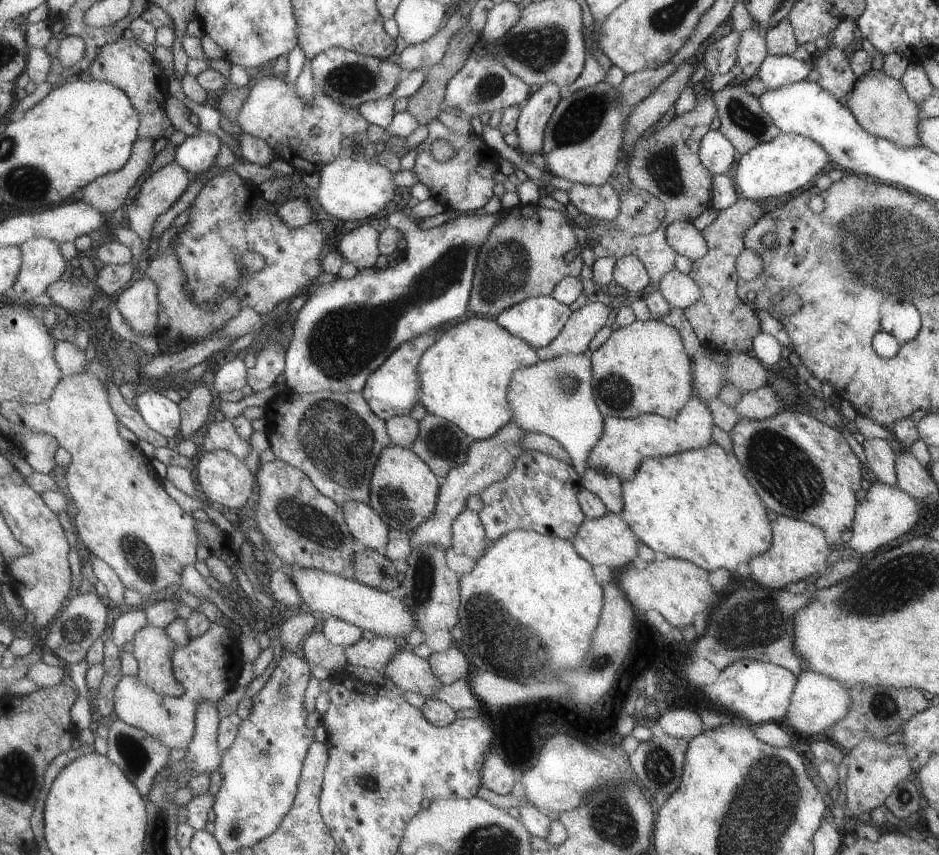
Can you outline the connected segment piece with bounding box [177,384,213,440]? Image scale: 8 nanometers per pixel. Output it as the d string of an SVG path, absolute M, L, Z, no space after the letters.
M197 384L197 388L193 388L191 394L181 402L183 428L177 438L187 440L199 428L203 428L211 416L211 406L213 406L213 396L211 396L209 388L205 388L205 384Z

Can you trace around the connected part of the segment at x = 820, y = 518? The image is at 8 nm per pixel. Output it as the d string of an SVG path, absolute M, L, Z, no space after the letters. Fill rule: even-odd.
M783 408L775 416L761 422L739 418L739 422L731 428L729 438L733 444L733 454L745 470L745 478L769 510L773 510L777 516L787 516L793 520L797 518L821 528L829 546L841 548L851 540L857 510L855 492L859 490L859 460L835 428L817 422L803 410L799 412L799 408Z

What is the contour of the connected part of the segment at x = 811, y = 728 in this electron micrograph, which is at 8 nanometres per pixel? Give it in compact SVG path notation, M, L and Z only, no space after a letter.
M811 670L799 674L797 678L799 680L795 684L791 704L789 704L783 724L793 726L801 734L809 734L807 738L811 738L813 734L825 734L837 720L845 718L845 714L849 712L849 708L851 708L849 688L843 688L837 680L831 680L825 674L817 674Z

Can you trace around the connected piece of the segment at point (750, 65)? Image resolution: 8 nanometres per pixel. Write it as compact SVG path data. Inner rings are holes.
M745 30L741 32L739 44L737 44L737 66L747 70L749 74L757 74L763 58L767 56L767 40L761 32Z

